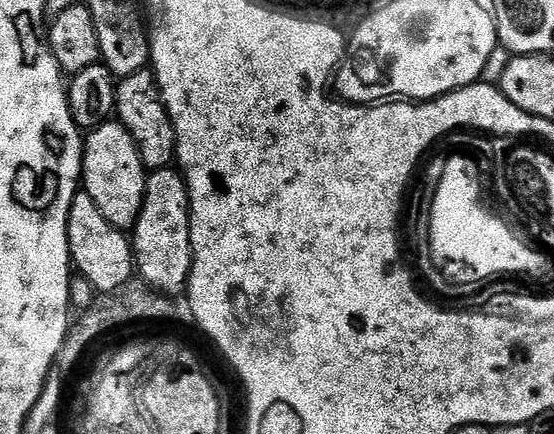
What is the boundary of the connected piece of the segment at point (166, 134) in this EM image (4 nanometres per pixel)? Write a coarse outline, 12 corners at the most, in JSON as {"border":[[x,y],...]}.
{"border":[[153,71],[121,77],[116,120],[150,170],[178,139]]}

